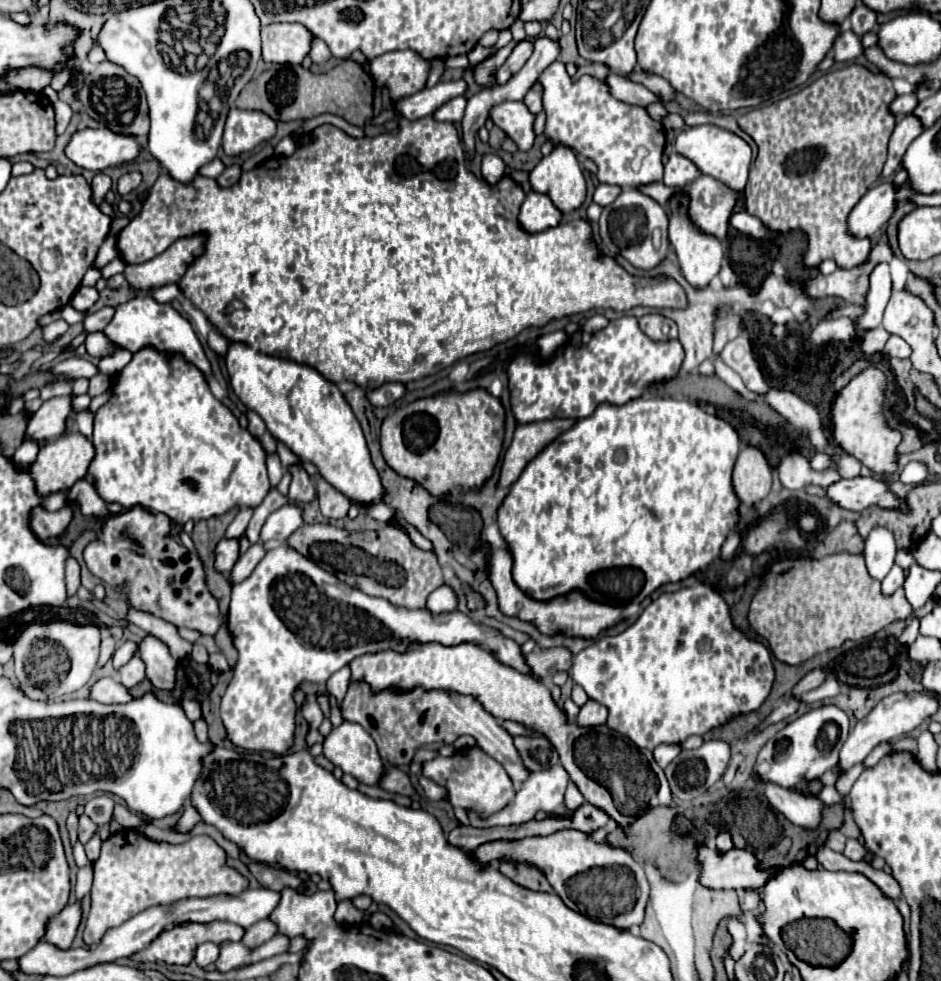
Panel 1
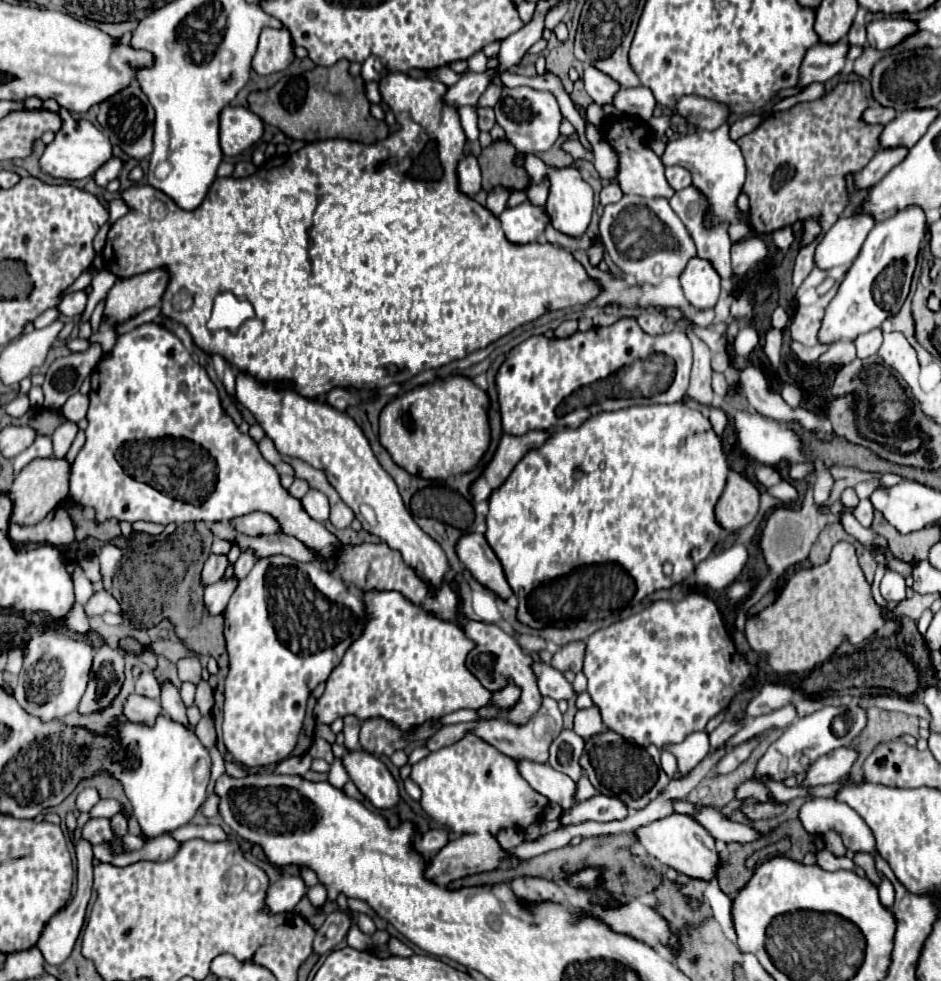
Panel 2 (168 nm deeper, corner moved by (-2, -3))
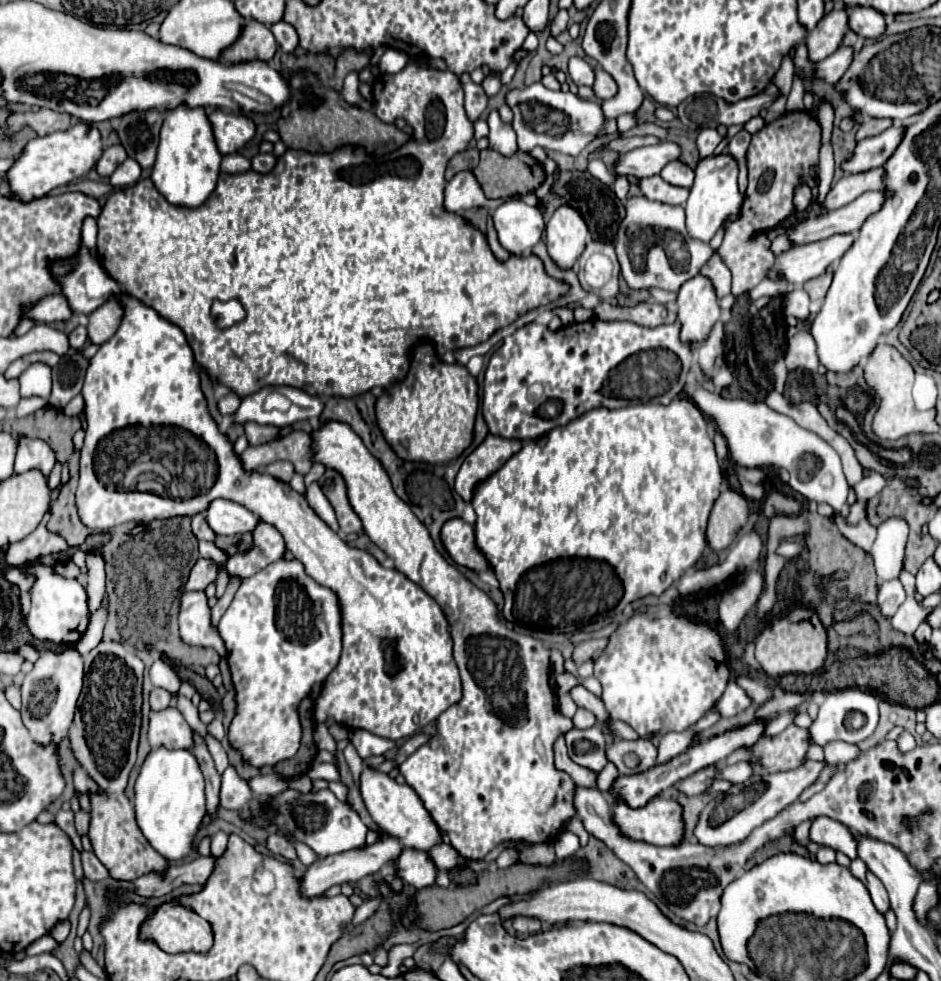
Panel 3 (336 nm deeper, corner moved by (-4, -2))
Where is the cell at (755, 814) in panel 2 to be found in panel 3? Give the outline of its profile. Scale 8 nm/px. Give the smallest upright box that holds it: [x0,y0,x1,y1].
[694,760,824,848]

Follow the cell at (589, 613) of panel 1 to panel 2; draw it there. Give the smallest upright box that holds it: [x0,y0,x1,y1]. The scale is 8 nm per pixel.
[456,533,514,601]

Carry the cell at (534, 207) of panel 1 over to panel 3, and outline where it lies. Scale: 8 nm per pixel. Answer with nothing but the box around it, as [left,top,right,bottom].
[492,200,544,254]

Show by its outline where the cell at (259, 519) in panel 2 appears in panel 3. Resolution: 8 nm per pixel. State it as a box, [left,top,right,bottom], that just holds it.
[206,498,258,536]

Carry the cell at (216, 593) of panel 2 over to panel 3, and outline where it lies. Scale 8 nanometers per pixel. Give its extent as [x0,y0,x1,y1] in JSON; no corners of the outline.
[178,592,226,658]

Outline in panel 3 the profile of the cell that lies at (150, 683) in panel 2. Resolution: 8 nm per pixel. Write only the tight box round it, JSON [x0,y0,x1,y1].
[150,688,172,710]

